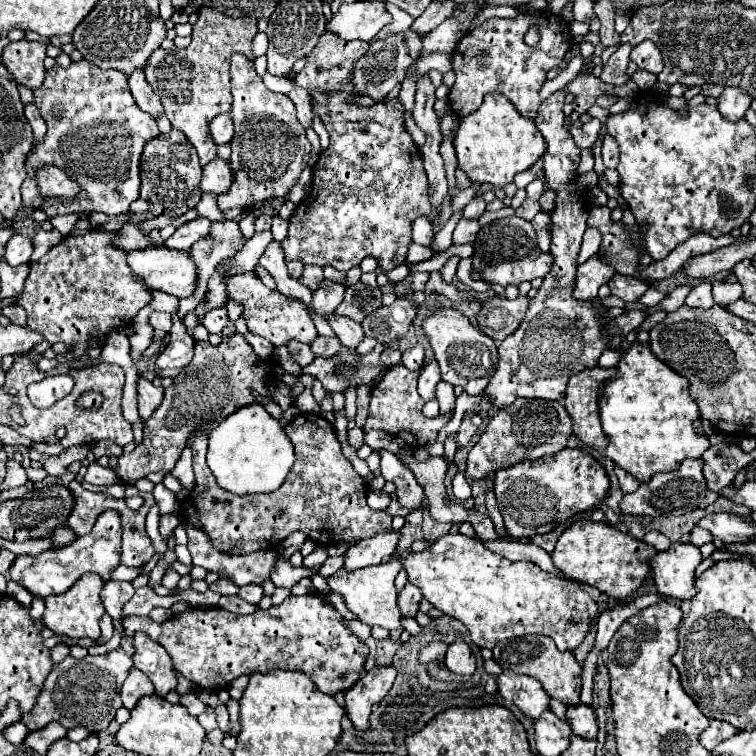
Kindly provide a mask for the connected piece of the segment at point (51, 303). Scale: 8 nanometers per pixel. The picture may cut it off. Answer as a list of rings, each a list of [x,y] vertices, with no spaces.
[[[92,229],[82,237],[64,237],[42,259],[30,263],[26,289],[16,303],[28,313],[28,327],[40,331],[46,341],[62,341],[68,353],[84,357],[92,343],[102,343],[106,335],[126,325],[150,303],[150,289],[132,275],[126,253],[110,247],[112,233]]]

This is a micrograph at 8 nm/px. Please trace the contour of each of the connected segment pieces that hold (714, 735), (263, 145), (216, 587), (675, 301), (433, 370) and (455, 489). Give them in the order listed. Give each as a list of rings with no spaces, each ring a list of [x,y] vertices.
[[[712,719],[710,725],[702,731],[702,735],[700,735],[700,743],[702,743],[702,747],[706,747],[708,751],[712,751],[716,745],[720,745],[724,739],[730,739],[730,737],[736,735],[736,733],[738,733],[736,727],[732,727],[730,723]]]
[[[232,55],[232,121],[234,137],[230,141],[232,155],[232,187],[228,193],[218,195],[218,209],[252,209],[270,199],[286,199],[290,189],[298,183],[302,169],[306,167],[308,155],[312,151],[310,141],[306,139],[304,127],[296,119],[296,109],[284,93],[270,91],[262,77],[254,69],[254,61],[246,55]]]
[[[218,579],[216,583],[210,585],[210,589],[220,595],[236,595],[238,593],[238,587],[234,583],[230,583],[228,579]]]
[[[691,285],[679,286],[667,295],[657,306],[647,307],[644,311],[648,316],[659,310],[666,311],[667,313],[674,312],[684,305],[685,298],[692,288],[693,286]]]
[[[432,359],[422,365],[420,377],[418,377],[418,393],[422,395],[424,401],[434,399],[434,389],[438,385],[438,381],[440,381],[440,369],[438,369],[436,359]]]
[[[458,472],[452,481],[452,492],[457,499],[465,500],[472,496],[471,487],[463,473]]]

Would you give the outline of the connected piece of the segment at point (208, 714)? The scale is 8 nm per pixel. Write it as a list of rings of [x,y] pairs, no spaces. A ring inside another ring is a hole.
[[[208,707],[208,711],[204,711],[204,715],[198,717],[198,721],[202,723],[202,727],[206,729],[206,732],[216,729],[218,723],[216,723],[216,711],[214,711],[214,707]]]

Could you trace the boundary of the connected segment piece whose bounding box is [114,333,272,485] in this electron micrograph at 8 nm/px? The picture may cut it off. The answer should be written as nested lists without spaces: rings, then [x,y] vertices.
[[[240,333],[224,339],[218,347],[212,347],[206,341],[196,341],[192,363],[174,379],[174,385],[164,391],[164,401],[154,415],[144,421],[144,441],[132,453],[118,457],[118,465],[114,467],[118,479],[132,485],[152,471],[172,471],[182,449],[186,447],[188,435],[198,429],[204,419],[222,421],[236,409],[254,403],[256,399],[250,395],[250,387],[268,397],[266,385],[272,381],[270,375],[270,363],[266,361],[264,365],[264,361],[254,355],[252,347]]]

